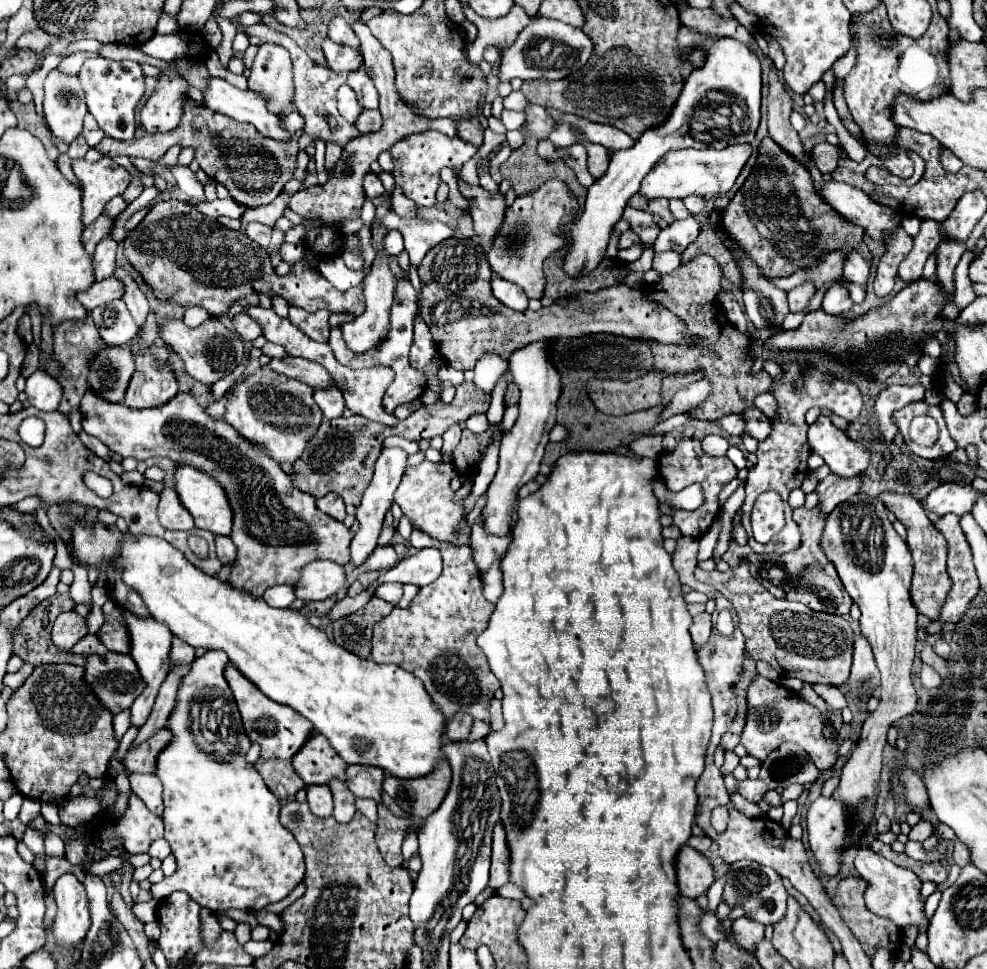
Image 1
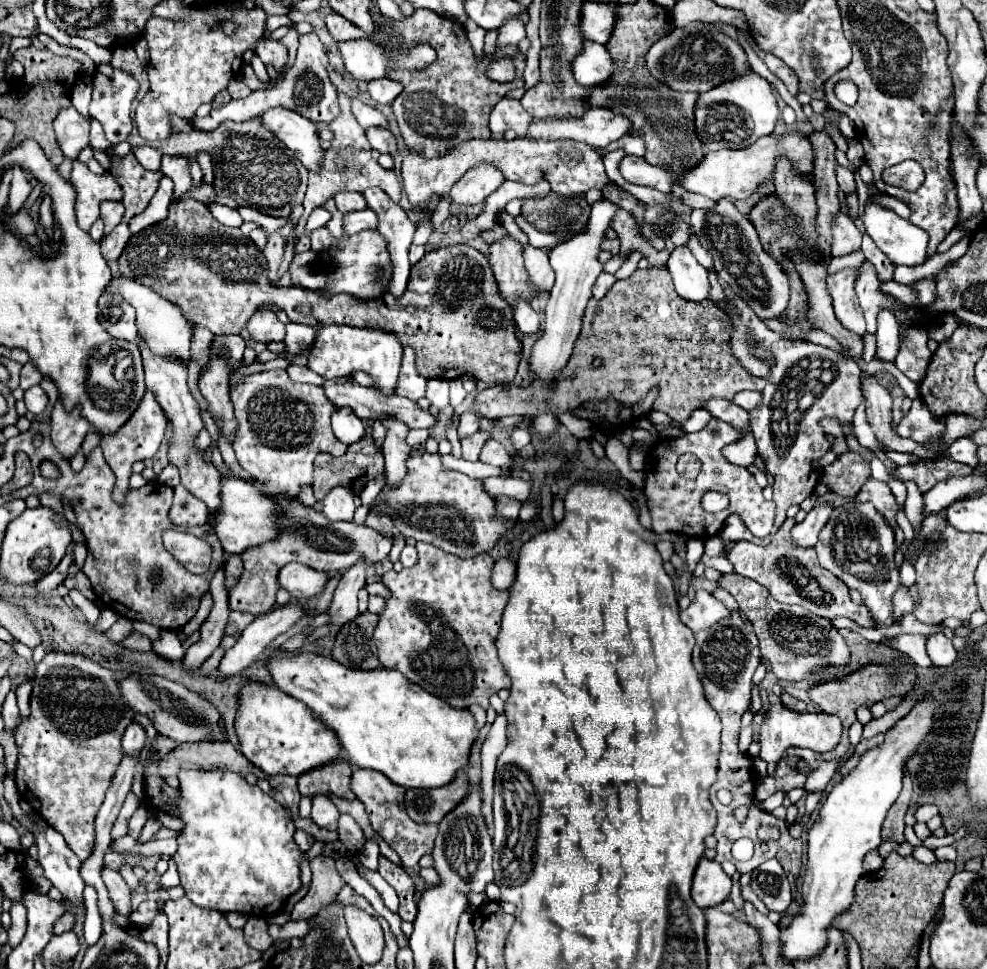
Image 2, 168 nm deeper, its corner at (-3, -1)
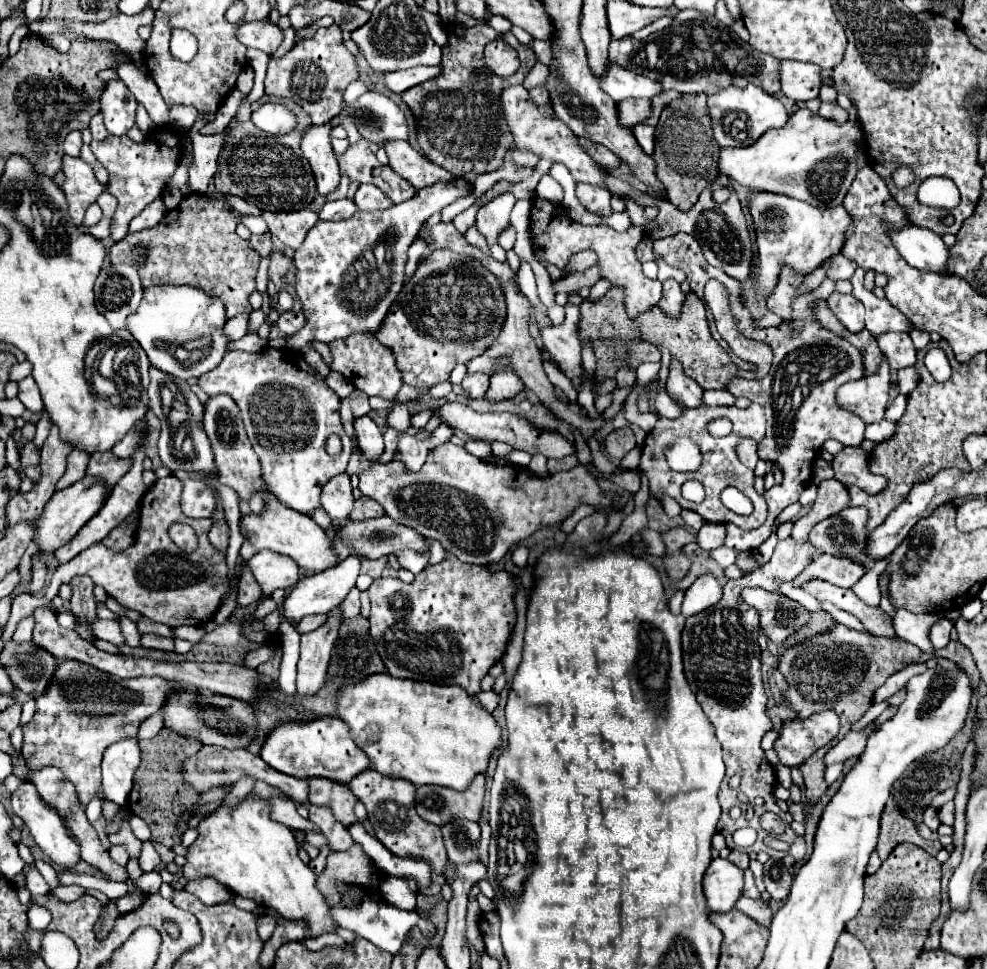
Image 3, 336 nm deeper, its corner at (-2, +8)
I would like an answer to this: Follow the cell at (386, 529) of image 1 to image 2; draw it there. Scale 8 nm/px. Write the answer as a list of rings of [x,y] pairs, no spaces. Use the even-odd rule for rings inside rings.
[[[369,513],[365,519],[365,525],[381,531],[381,533],[391,533],[393,531],[393,521],[387,515],[377,515],[377,513]]]

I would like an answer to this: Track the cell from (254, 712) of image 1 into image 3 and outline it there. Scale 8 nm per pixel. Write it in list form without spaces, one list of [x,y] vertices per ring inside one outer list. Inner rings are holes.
[[[324,716],[316,720],[284,720],[276,724],[260,748],[260,758],[274,770],[296,778],[324,776],[344,784],[348,784],[356,774],[370,768],[364,752],[352,742],[348,726],[336,716]]]

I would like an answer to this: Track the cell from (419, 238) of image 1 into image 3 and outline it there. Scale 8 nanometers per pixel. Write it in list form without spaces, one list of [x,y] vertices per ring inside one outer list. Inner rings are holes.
[[[336,200],[336,202],[326,202],[324,208],[320,210],[320,218],[324,220],[348,220],[356,212],[356,204],[352,200]]]

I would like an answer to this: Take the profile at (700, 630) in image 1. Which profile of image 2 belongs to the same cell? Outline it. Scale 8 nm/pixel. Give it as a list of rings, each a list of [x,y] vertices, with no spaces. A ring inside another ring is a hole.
[[[697,589],[691,605],[685,611],[681,611],[681,621],[693,633],[697,633],[697,631],[709,629],[711,625],[715,625],[719,619],[723,619],[727,615],[729,615],[729,611],[725,609],[725,605],[721,601],[717,601],[709,591]]]

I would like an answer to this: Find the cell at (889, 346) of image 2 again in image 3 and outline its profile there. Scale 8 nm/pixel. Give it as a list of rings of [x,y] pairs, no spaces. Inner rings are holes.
[[[882,356],[882,362],[872,376],[840,386],[836,394],[840,406],[858,414],[866,424],[880,422],[888,406],[888,390],[890,390],[888,374],[890,374],[890,364],[888,358]]]

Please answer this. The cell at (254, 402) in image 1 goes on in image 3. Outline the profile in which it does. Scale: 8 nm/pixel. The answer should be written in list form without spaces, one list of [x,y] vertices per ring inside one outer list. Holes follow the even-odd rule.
[[[264,348],[256,354],[242,352],[242,350],[228,352],[216,370],[200,376],[198,384],[206,392],[212,392],[212,394],[226,392],[238,404],[242,418],[244,418],[246,432],[250,436],[250,444],[254,446],[254,452],[262,466],[262,482],[264,482],[266,490],[270,494],[274,494],[276,498],[280,498],[280,502],[292,506],[294,510],[298,510],[302,514],[310,514],[314,508],[318,508],[322,486],[332,476],[346,472],[346,464],[352,454],[352,442],[340,424],[340,414],[338,414],[340,398],[324,382],[324,378],[314,368],[306,368],[300,362],[298,354],[288,348],[284,348],[284,350]],[[330,434],[338,434],[342,440],[342,452],[338,456],[330,456],[326,452],[326,440]]]

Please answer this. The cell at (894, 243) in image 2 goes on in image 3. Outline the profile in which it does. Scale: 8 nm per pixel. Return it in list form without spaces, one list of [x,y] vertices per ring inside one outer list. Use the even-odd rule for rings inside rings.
[[[908,224],[900,230],[888,226],[886,234],[910,266],[940,274],[944,272],[944,262],[948,260],[948,246],[936,232],[920,228],[916,224]]]

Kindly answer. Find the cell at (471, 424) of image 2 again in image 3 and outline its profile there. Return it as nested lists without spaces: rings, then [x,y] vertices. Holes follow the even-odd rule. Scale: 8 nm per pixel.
[[[472,374],[472,376],[466,376],[462,380],[462,390],[470,396],[470,400],[480,400],[484,398],[486,390],[488,390],[488,374]]]

